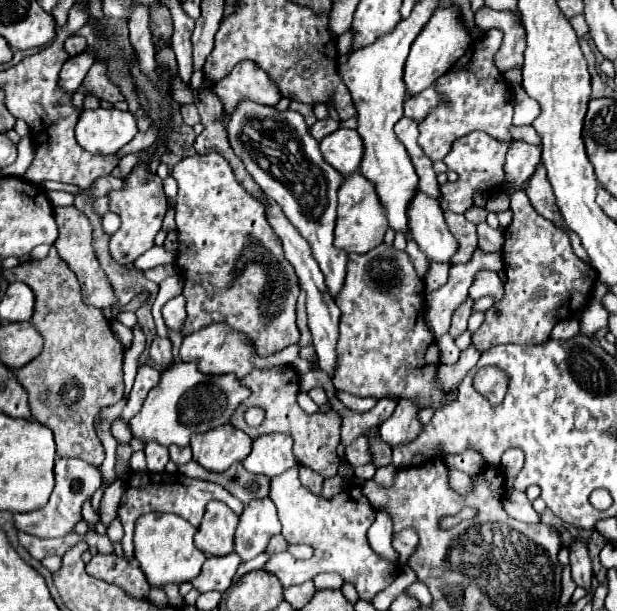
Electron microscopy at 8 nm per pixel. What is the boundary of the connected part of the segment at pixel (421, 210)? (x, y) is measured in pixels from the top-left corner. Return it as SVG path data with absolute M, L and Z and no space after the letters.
M419 189L415 193L417 195L415 199L411 199L411 207L407 207L411 239L417 241L419 249L431 261L449 263L451 255L457 251L457 241L445 225L439 201L431 199L429 195L423 195Z

